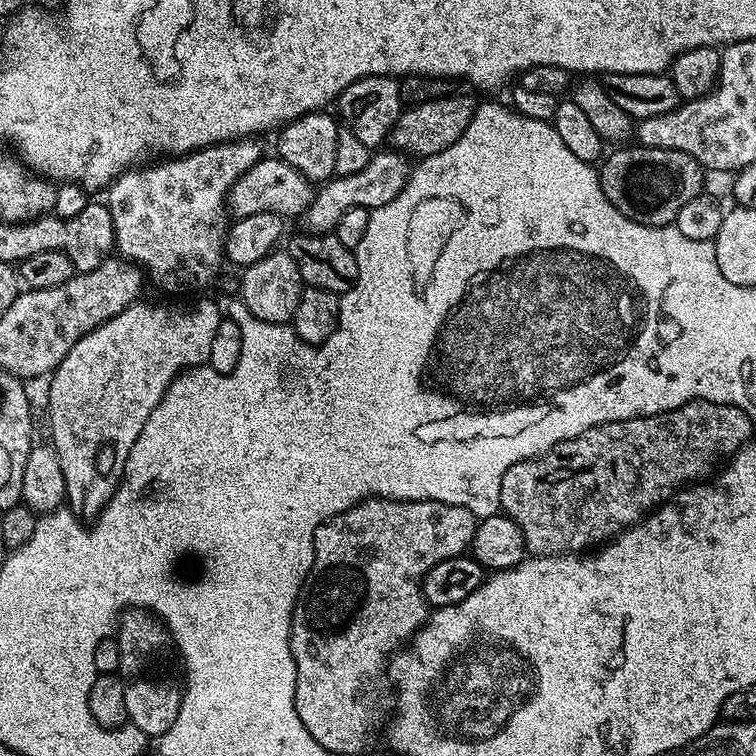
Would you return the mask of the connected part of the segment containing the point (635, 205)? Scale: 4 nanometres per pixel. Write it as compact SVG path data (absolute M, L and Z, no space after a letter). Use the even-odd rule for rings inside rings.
M632 146L617 147L603 157L598 168L600 191L606 194L609 205L619 215L646 226L663 228L671 225L678 210L682 210L682 206L690 202L690 198L705 191L705 168L697 160L690 158L690 154L682 154L682 150L628 147Z

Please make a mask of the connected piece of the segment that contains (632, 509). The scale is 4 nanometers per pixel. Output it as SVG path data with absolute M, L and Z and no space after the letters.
M691 400L674 410L653 416L635 416L629 420L599 424L574 438L558 442L534 458L510 466L510 470L502 474L500 506L503 515L518 522L524 535L524 547L531 555L580 554L632 528L681 488L711 477L716 463L731 461L737 450L753 439L752 428L753 420L738 410L738 406L705 400Z

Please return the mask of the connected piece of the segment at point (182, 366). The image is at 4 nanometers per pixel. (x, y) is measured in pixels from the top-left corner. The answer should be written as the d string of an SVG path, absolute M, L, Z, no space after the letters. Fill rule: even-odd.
M204 298L189 299L192 300L189 304L144 304L145 302L131 304L129 308L122 310L122 314L114 314L114 318L102 322L102 326L90 330L90 334L86 334L78 342L74 342L70 354L66 354L66 358L62 358L62 362L55 372L51 373L50 379L47 381L47 383L49 382L48 424L52 427L50 443L56 449L58 462L62 462L62 474L66 478L67 507L71 508L77 516L95 518L100 515L100 511L110 502L110 498L116 492L116 487L120 485L120 480L124 477L124 467L126 466L126 458L130 454L130 446L134 446L142 426L146 426L146 418L150 418L150 414L154 414L154 410L162 402L164 395L167 394L172 381L180 375L182 370L187 370L193 366L204 366L211 361L208 359L211 358L212 347L216 344L216 331L220 328L222 308L219 308L212 300L200 299Z

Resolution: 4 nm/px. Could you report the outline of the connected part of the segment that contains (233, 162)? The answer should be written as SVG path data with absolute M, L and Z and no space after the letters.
M249 138L229 140L227 144L211 144L209 148L199 148L197 152L185 152L182 156L160 158L148 162L152 164L130 168L116 177L106 189L110 218L114 218L115 251L143 269L147 279L151 283L153 280L164 292L203 293L200 291L215 282L220 264L225 263L224 238L230 223L226 215L228 195L234 182L238 182L246 170L262 159L260 142L259 139Z

